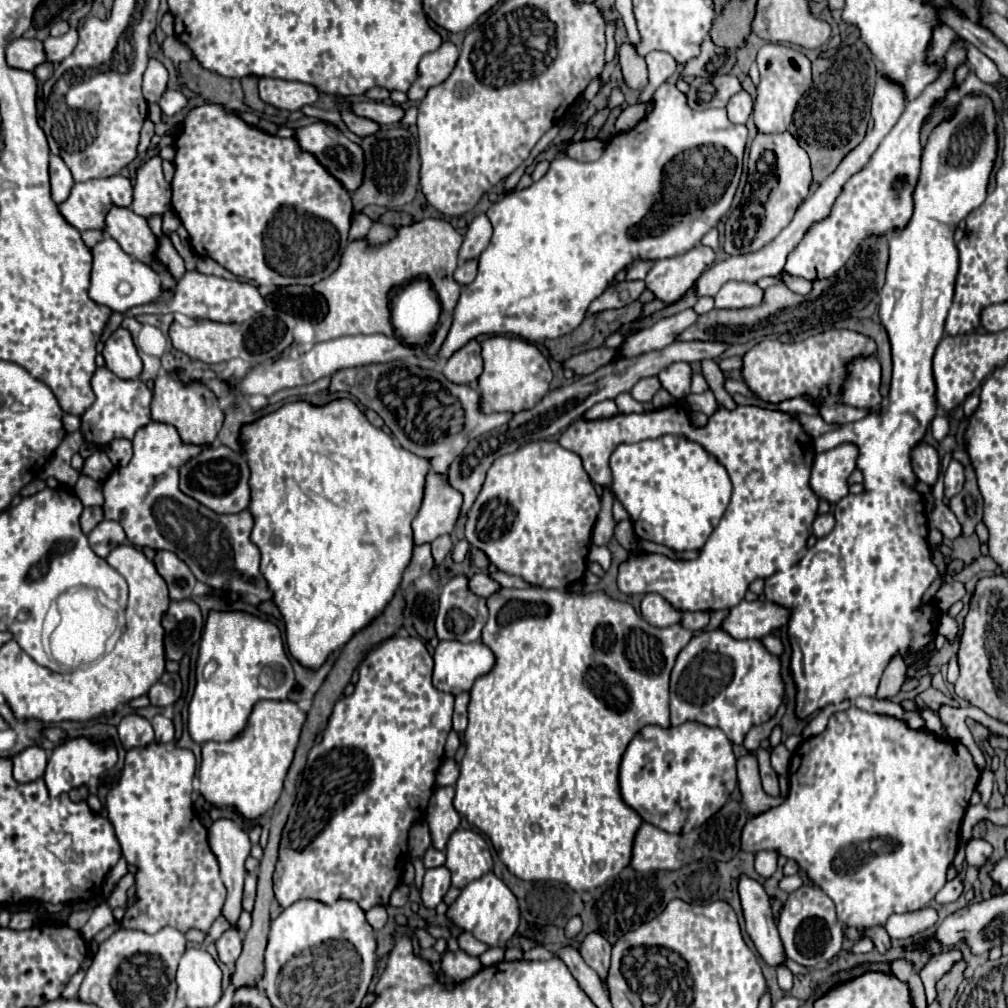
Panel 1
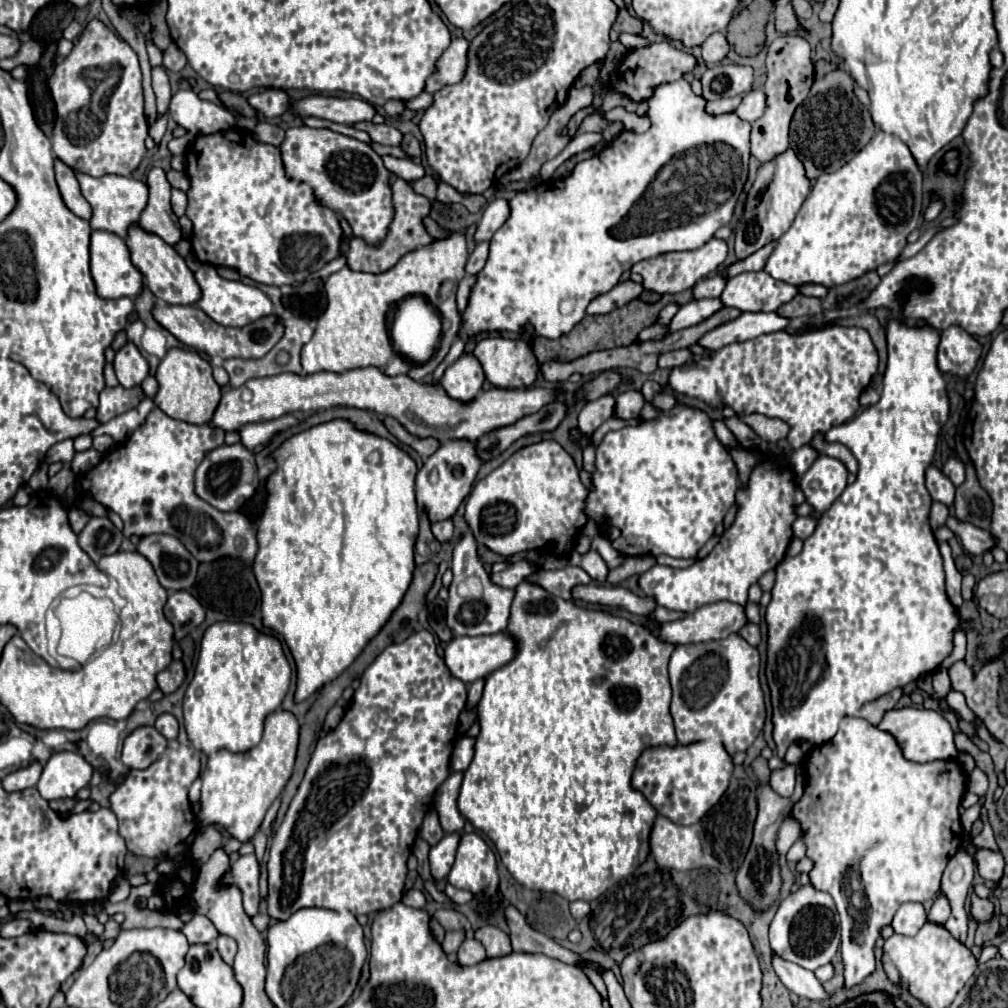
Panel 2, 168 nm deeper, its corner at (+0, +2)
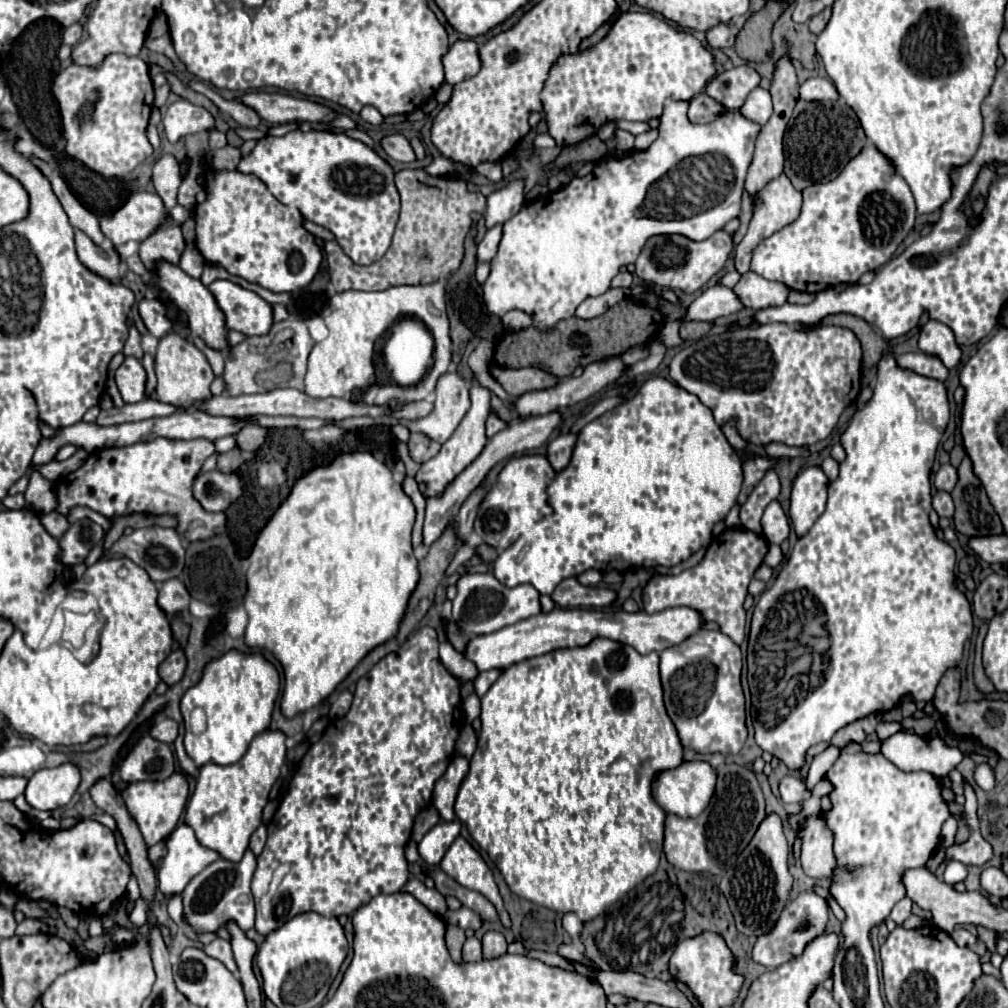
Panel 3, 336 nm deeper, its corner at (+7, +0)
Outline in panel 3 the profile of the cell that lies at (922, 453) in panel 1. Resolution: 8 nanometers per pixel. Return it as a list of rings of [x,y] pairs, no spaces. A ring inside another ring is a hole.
[[[937,491],[933,495],[933,509],[937,511],[939,517],[951,519],[953,517],[953,499],[951,499],[951,495],[945,493],[945,491]]]

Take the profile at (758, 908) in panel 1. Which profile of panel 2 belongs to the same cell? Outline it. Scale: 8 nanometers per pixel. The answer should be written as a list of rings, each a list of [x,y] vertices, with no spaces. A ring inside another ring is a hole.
[[[772,955],[772,965],[774,965],[774,971],[778,973],[778,977],[782,979],[782,983],[792,993],[796,993],[800,999],[826,1001],[830,997],[826,993],[824,985],[816,979],[816,975],[812,971],[796,967],[796,963],[788,963],[784,959],[776,959],[776,955]]]

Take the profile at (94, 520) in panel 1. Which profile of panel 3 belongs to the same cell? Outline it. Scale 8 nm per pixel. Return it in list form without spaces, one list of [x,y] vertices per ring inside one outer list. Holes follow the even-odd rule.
[[[53,511],[53,513],[47,513],[47,515],[41,515],[41,523],[43,527],[55,537],[55,539],[61,539],[65,529],[69,529],[69,521],[67,517],[61,517],[61,513]]]

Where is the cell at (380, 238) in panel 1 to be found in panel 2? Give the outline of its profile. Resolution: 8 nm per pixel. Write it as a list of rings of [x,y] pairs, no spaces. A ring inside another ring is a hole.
[[[396,179],[392,185],[394,191],[394,207],[396,207],[396,219],[392,221],[392,227],[388,231],[388,239],[380,245],[380,247],[368,247],[368,243],[364,243],[362,239],[352,237],[350,239],[350,249],[346,253],[346,265],[352,271],[362,271],[362,273],[384,273],[390,267],[394,267],[398,263],[398,259],[402,259],[406,253],[422,249],[426,245],[430,245],[430,241],[434,241],[434,237],[428,235],[426,227],[424,227],[424,217],[430,215],[432,211],[432,201],[424,195],[418,195],[410,183],[406,183],[404,179]]]

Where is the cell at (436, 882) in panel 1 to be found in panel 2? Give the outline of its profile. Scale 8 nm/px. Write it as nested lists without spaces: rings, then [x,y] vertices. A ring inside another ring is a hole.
[[[448,833],[436,845],[430,847],[430,869],[436,879],[446,879],[454,863],[458,841],[460,841],[460,833]]]

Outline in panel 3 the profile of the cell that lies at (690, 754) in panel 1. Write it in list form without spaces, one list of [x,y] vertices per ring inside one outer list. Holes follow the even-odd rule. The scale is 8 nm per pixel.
[[[683,761],[679,767],[675,769],[667,769],[661,771],[653,777],[653,785],[651,785],[651,795],[655,799],[655,803],[665,811],[665,813],[673,813],[677,817],[697,817],[703,813],[703,809],[709,805],[713,791],[715,791],[715,781],[717,781],[717,773],[715,769],[707,763],[707,761]]]

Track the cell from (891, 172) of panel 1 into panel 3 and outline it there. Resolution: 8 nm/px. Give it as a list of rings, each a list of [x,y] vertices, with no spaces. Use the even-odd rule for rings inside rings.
[[[867,143],[833,181],[803,189],[799,217],[753,251],[751,271],[807,293],[857,281],[863,273],[883,267],[893,257],[913,229],[915,217],[913,193],[905,185],[905,179],[897,177],[889,157],[881,157],[877,147]]]

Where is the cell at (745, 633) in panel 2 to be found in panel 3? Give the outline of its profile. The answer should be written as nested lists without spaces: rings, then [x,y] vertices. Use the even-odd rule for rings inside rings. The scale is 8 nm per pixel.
[[[745,527],[725,529],[709,543],[699,565],[685,569],[679,575],[653,575],[643,587],[643,609],[647,613],[659,613],[669,607],[693,607],[703,615],[705,621],[715,621],[725,635],[741,645],[746,638],[743,601],[747,597],[747,585],[757,567],[763,563],[767,551],[769,543],[765,541],[763,533],[755,533]]]

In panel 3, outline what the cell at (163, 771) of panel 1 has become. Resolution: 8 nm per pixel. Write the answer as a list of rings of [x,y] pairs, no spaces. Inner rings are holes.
[[[175,771],[173,777],[165,777],[165,781],[133,781],[127,785],[121,797],[129,809],[129,815],[137,821],[141,835],[145,837],[145,845],[153,847],[155,843],[165,841],[175,829],[189,797],[189,781],[183,773]]]

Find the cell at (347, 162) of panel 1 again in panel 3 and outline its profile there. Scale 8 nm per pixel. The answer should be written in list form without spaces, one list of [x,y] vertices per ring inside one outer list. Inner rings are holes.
[[[291,131],[283,137],[265,135],[257,141],[255,149],[241,159],[237,169],[257,175],[281,203],[297,207],[305,219],[327,227],[355,263],[371,265],[385,255],[399,217],[399,195],[389,163],[361,141],[331,131]]]

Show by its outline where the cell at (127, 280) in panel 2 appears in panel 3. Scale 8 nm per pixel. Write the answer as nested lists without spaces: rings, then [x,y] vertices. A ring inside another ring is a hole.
[[[79,229],[75,231],[75,245],[79,261],[99,277],[105,277],[107,281],[119,283],[119,269],[121,269],[121,257],[115,249],[103,249],[95,245],[85,233]]]

